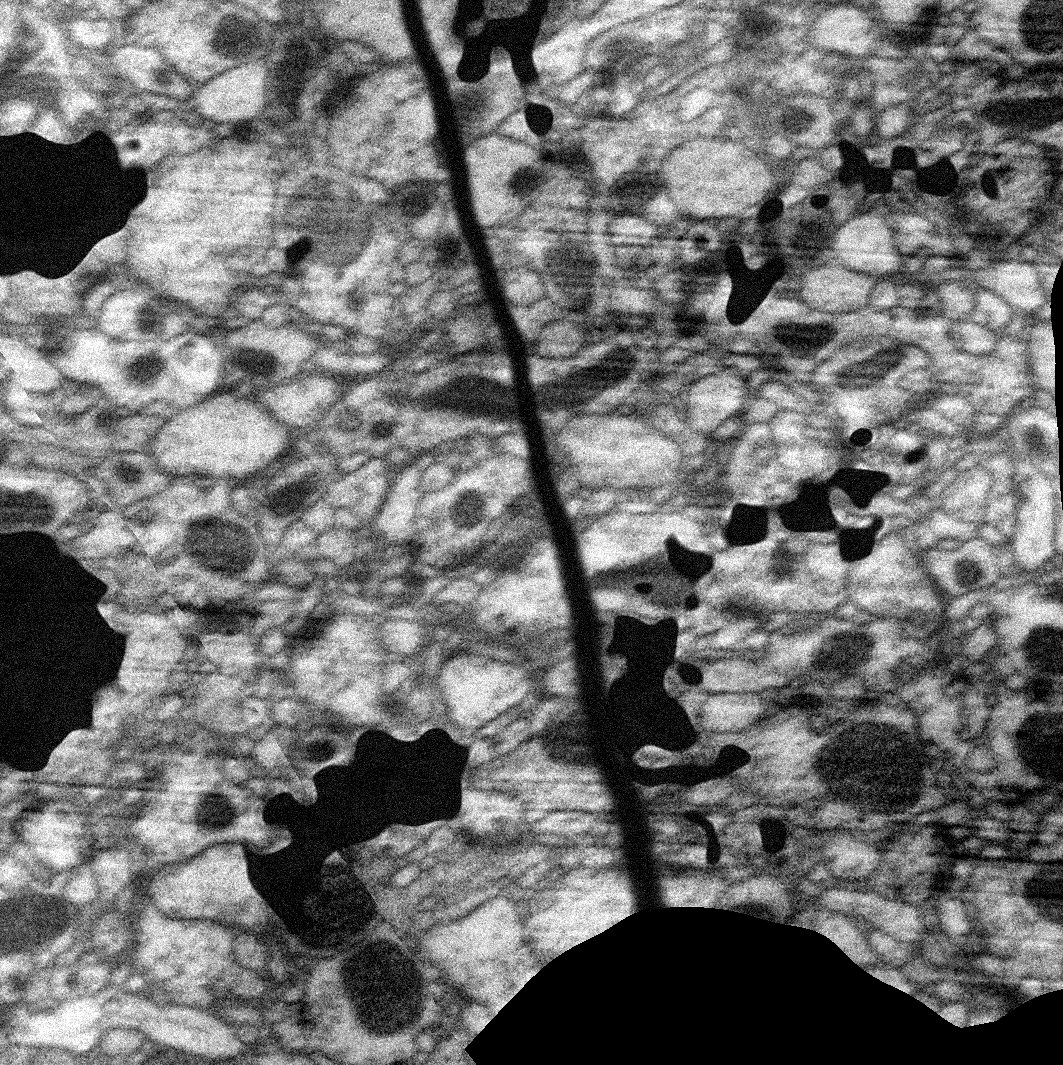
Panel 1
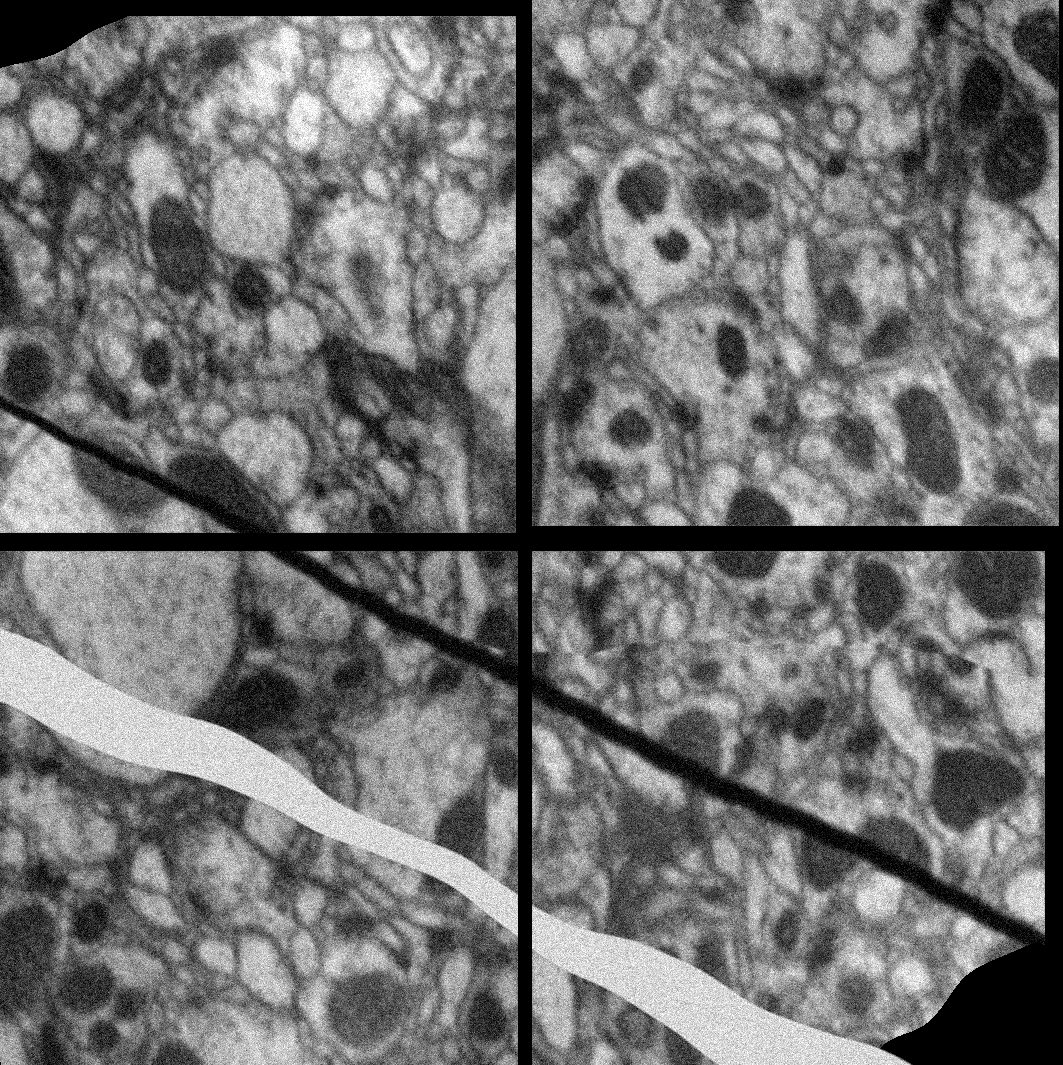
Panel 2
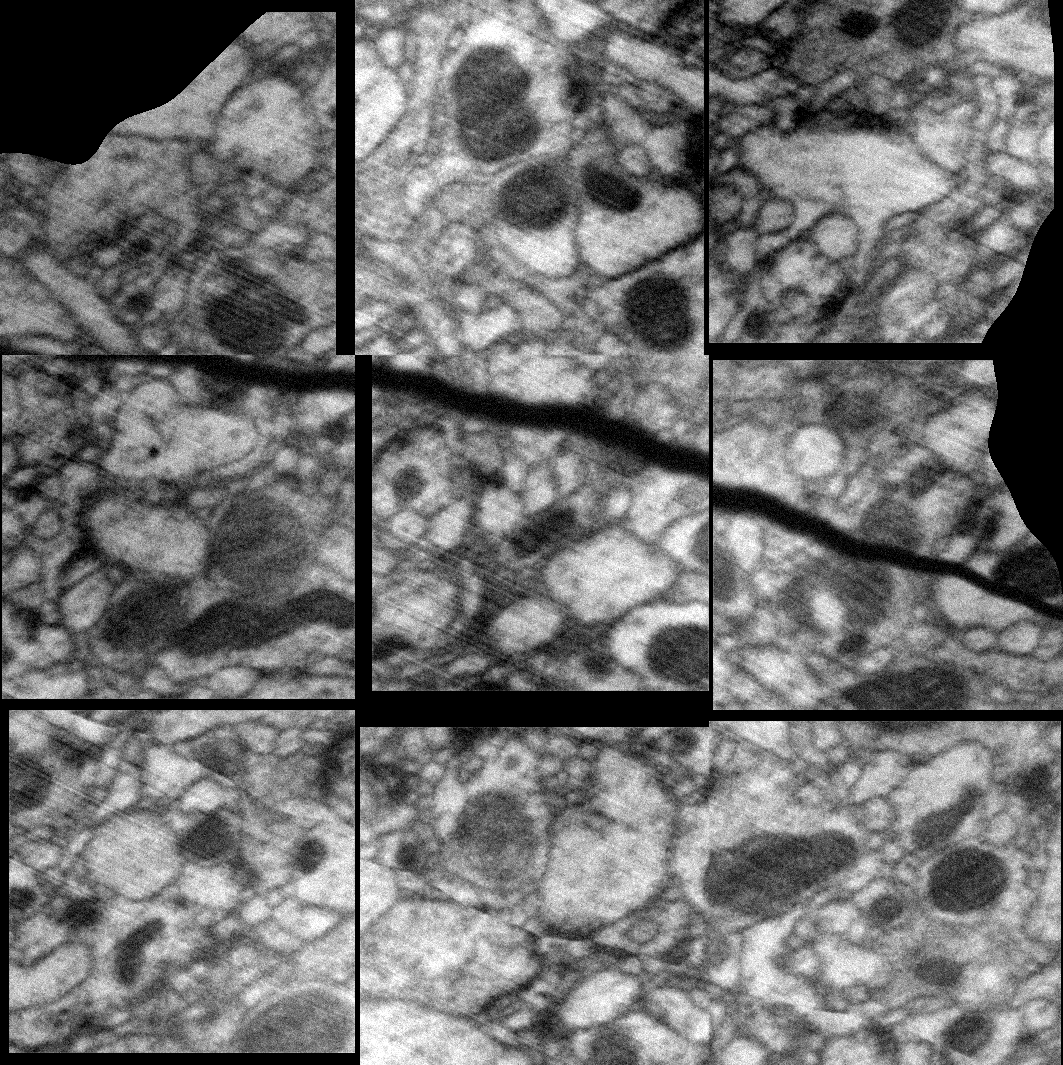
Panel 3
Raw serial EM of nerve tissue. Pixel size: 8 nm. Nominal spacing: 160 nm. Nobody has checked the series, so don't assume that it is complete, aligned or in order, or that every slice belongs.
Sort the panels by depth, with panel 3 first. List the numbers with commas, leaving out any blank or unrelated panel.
3, 1, 2

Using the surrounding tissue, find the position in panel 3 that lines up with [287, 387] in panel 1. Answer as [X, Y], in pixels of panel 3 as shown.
[561, 631]

